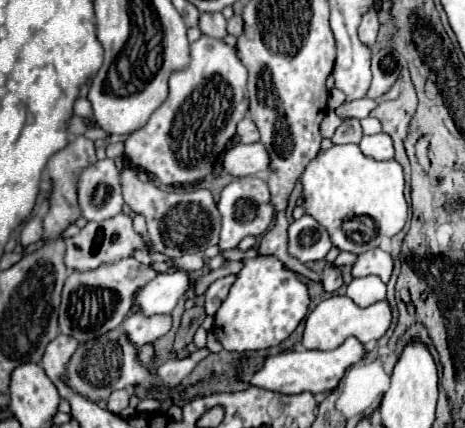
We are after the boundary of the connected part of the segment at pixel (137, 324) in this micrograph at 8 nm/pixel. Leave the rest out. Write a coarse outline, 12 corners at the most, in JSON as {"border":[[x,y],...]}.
{"border":[[135,313],[123,329],[135,347],[153,343],[171,327],[169,315]]}

